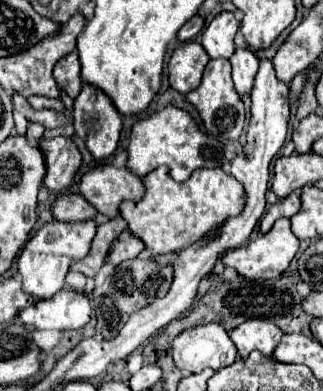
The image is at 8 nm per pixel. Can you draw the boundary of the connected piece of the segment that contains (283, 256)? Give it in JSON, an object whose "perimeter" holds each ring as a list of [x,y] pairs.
{"perimeter":[[[281,218],[281,220],[275,222],[275,226],[267,234],[263,234],[257,240],[251,240],[245,246],[239,246],[237,250],[231,250],[229,254],[225,254],[223,256],[223,264],[235,268],[243,278],[249,278],[249,280],[271,280],[271,278],[279,278],[287,270],[287,266],[295,258],[297,250],[299,250],[299,240],[291,232],[289,220]]]}

